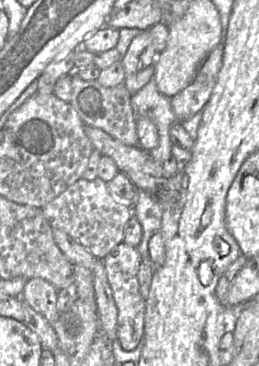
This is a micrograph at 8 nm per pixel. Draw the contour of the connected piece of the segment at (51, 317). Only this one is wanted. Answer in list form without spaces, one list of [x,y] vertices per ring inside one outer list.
[[[42,278],[29,279],[22,294],[22,300],[52,325],[59,319],[57,310],[58,290]]]

